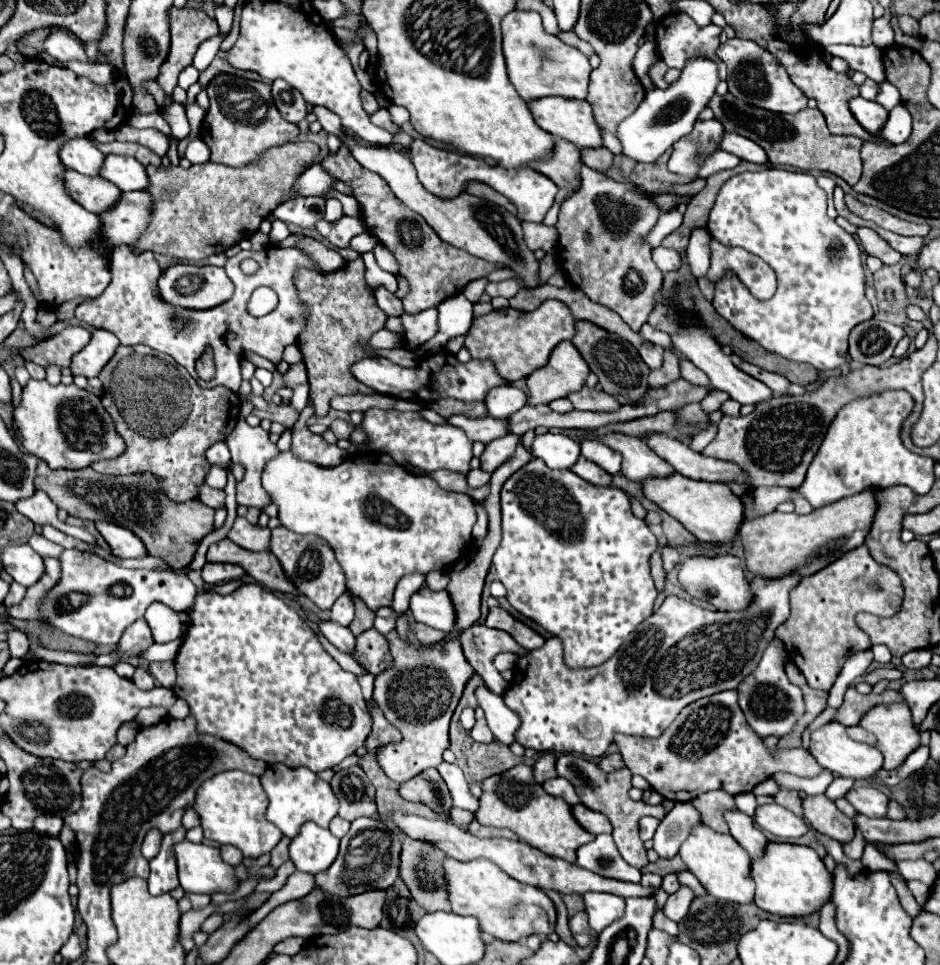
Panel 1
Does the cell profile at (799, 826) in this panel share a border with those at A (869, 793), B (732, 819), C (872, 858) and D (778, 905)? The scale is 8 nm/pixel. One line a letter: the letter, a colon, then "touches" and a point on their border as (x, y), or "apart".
A: apart
B: touches (760, 828)
C: apart
D: touches (783, 840)

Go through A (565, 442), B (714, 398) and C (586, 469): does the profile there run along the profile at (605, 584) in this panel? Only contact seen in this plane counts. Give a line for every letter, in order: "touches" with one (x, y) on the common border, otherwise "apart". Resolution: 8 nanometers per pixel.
A: touches (548, 466)
B: apart
C: touches (588, 481)

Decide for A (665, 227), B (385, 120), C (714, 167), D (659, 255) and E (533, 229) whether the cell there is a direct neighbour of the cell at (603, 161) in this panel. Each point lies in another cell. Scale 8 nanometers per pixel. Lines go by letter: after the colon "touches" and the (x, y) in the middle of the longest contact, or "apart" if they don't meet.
A: apart
B: apart
C: apart
D: apart
E: apart

